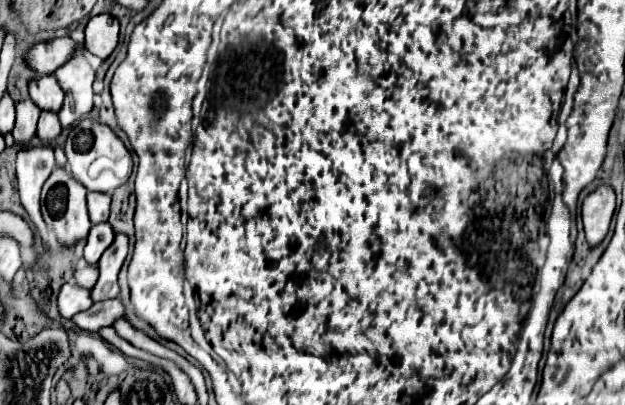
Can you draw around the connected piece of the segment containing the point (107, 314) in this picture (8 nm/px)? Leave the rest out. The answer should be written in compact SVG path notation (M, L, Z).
M113 298L113 300L97 302L89 310L83 310L81 314L75 314L71 318L71 322L75 326L79 326L81 330L97 332L103 326L111 326L121 316L123 316L123 304L121 304L119 298Z

